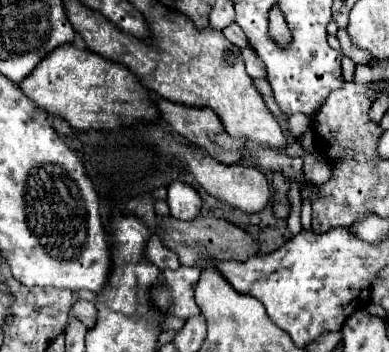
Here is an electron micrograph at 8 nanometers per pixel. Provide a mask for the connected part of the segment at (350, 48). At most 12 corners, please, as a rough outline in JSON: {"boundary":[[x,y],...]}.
{"boundary":[[346,28],[338,30],[342,54],[354,64],[370,64],[356,44],[350,42]]}

